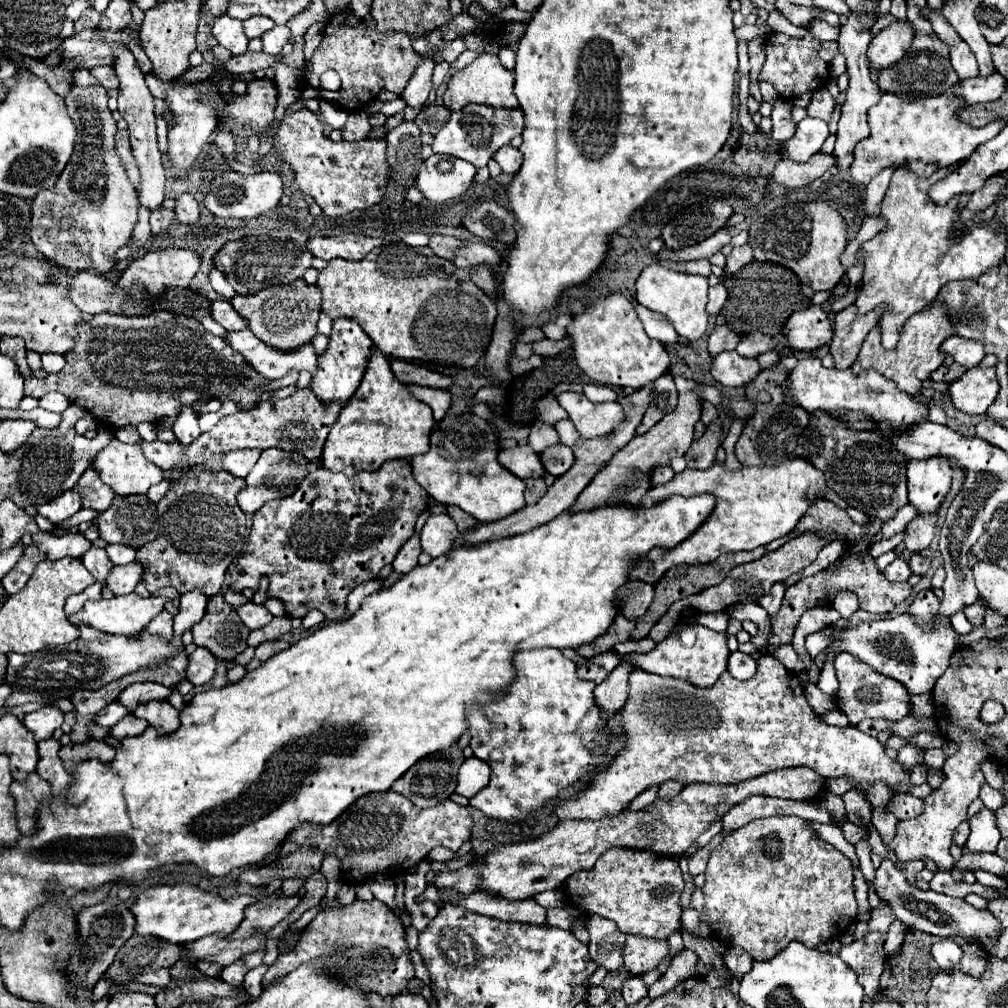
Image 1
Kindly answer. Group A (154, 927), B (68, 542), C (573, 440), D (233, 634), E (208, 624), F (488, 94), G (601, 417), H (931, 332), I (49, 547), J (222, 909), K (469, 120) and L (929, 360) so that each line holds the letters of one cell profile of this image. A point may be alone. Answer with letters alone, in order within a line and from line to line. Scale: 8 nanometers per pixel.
A J
B I
C
D E
F
G
H L
K

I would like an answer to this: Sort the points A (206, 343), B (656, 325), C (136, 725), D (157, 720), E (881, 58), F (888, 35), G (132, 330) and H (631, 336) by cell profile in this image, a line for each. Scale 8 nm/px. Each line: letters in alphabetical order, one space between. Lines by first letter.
A G
B
C
D
E F
H

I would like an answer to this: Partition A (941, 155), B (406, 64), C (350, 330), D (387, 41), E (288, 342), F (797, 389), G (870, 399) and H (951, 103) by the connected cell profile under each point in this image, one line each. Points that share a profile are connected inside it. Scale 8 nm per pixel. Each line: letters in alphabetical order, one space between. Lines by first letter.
A H
B D
C
E
F G

